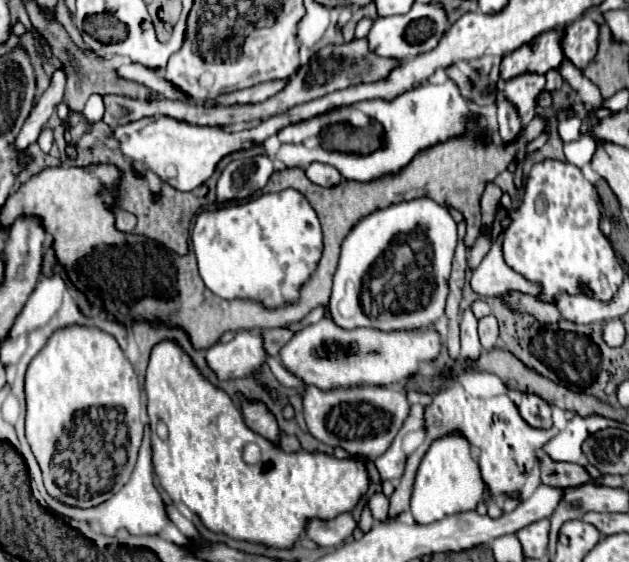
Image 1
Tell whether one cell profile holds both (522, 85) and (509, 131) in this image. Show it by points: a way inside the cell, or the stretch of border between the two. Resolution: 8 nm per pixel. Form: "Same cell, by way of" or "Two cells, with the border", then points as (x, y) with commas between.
Two cells, with the border (502, 95), (504, 95), (506, 99), (509, 99), (514, 104), (514, 107), (516, 107), (518, 113), (521, 115), (521, 118), (523, 118), (524, 121)

